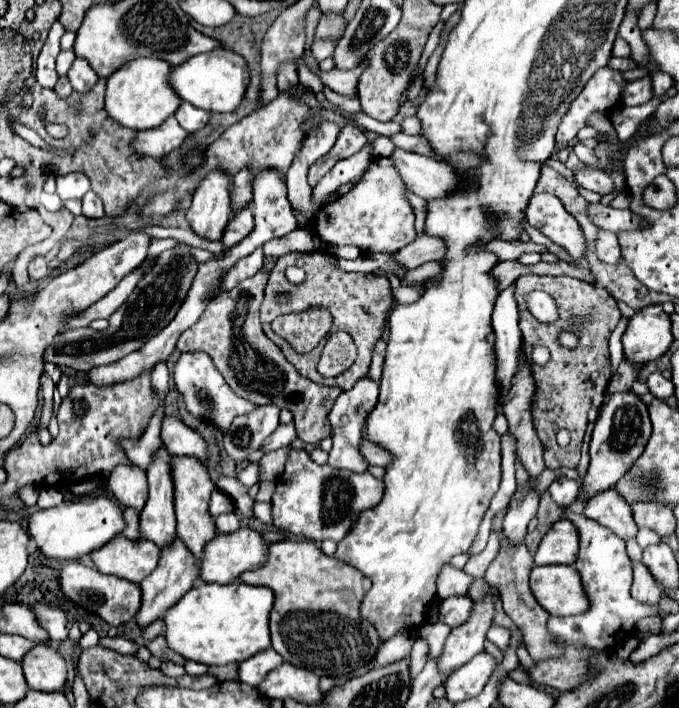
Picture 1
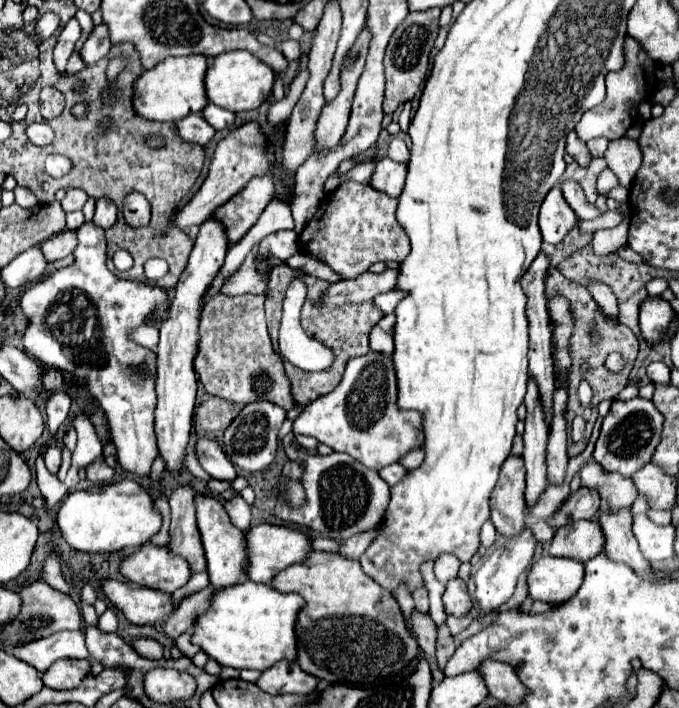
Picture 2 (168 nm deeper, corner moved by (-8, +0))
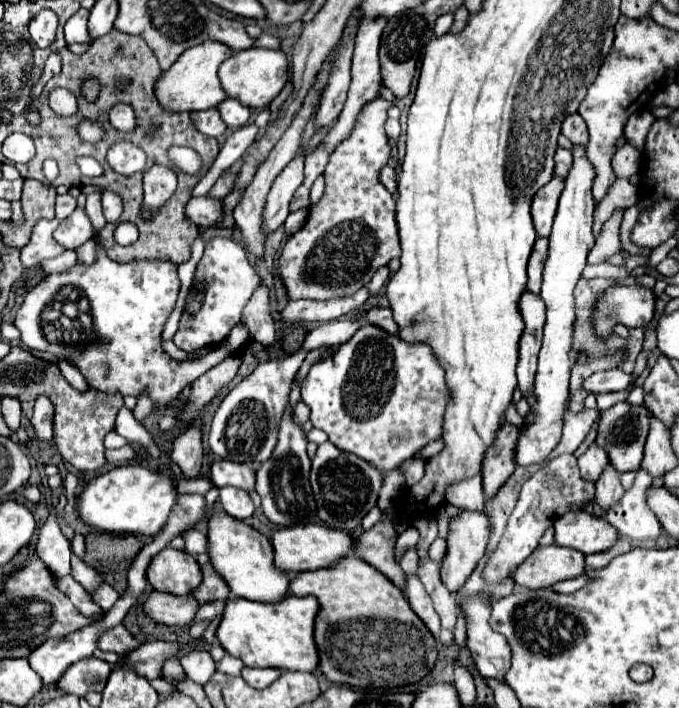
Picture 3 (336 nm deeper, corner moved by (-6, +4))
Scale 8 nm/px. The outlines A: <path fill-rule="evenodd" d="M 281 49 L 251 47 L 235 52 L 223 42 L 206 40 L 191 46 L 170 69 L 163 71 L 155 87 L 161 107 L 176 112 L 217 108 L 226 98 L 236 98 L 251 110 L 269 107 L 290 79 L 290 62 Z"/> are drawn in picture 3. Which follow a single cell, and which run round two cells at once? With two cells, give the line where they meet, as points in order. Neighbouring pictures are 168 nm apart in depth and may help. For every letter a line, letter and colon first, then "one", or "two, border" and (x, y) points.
A: two, border (235, 53), (232, 53), (218, 69), (219, 81), (229, 96)

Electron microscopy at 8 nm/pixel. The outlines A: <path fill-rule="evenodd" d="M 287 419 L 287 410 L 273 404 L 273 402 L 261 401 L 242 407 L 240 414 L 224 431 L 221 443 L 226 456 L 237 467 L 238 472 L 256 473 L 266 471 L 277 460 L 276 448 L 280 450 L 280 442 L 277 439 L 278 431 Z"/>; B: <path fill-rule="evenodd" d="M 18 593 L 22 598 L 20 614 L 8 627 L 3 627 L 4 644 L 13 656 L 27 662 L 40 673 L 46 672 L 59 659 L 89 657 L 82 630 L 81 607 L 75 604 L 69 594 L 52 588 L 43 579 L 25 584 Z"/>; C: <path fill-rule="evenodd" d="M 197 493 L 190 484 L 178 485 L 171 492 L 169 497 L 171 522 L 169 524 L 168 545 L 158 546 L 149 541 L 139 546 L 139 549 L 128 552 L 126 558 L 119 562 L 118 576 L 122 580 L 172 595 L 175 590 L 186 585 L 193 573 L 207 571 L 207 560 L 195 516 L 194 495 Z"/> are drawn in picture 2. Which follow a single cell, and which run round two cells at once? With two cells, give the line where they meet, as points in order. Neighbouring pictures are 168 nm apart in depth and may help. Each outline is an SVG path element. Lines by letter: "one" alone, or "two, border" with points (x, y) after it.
A: one
B: two, border (81, 630), (55, 631), (49, 635), (15, 645), (10, 650)
C: two, border (166, 546), (187, 563), (192, 573)

